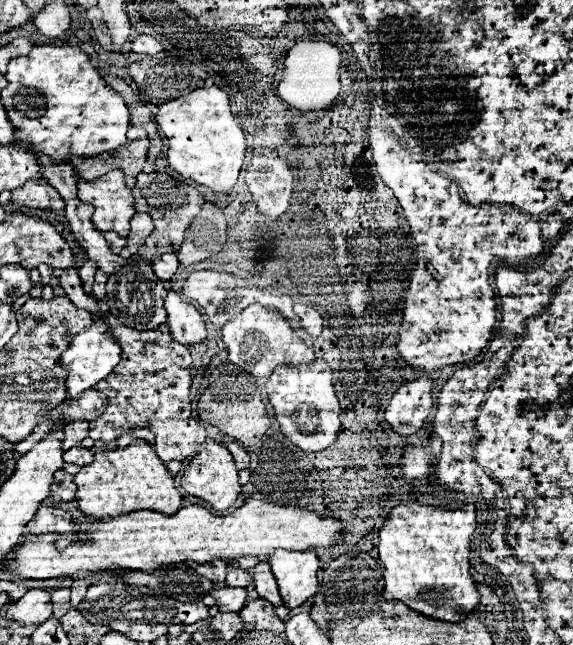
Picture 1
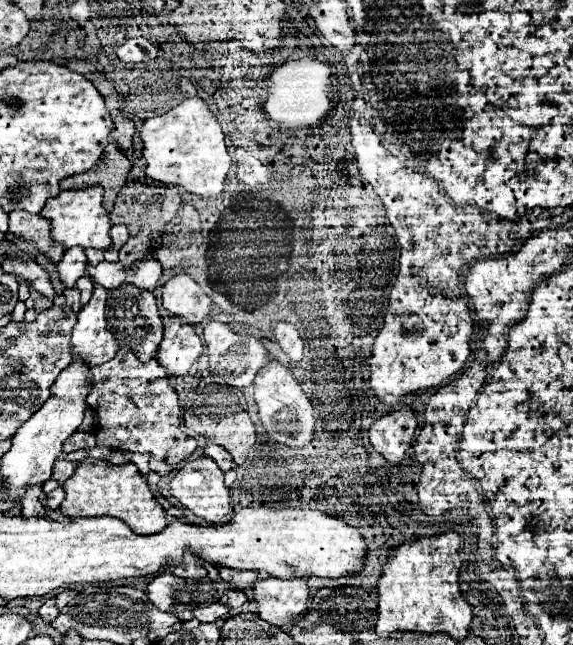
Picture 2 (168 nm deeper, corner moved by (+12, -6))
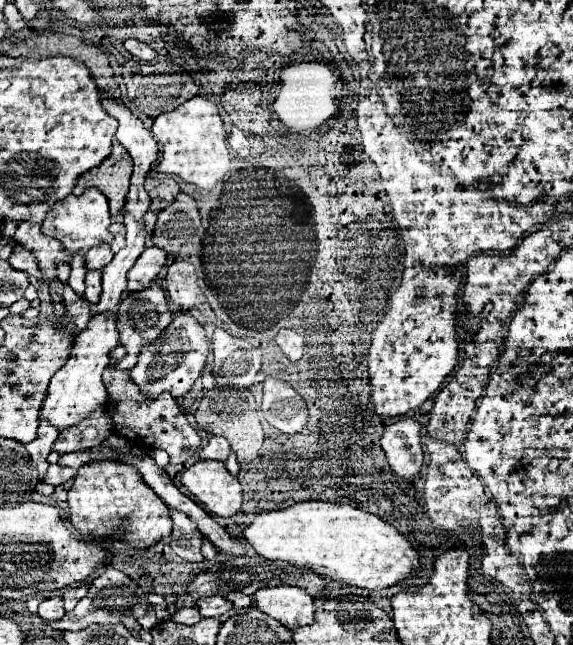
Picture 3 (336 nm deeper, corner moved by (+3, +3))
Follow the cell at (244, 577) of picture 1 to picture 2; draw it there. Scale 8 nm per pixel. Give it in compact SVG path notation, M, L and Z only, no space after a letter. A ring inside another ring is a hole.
M228 591L228 593L224 593L222 595L222 599L220 599L224 605L228 605L230 609L236 609L236 607L240 607L240 605L244 605L246 601L248 601L248 597L242 593L242 591Z

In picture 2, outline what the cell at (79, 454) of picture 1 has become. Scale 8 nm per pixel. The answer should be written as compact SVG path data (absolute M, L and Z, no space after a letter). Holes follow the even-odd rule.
M58 459L52 467L52 479L56 479L58 483L64 483L74 471L76 471L76 465L74 461L66 461L66 459Z

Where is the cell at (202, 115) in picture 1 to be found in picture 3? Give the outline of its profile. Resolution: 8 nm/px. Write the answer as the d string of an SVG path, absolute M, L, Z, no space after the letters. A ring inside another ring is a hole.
M195 96L183 102L179 108L159 114L153 122L153 136L161 146L161 160L157 164L157 172L175 174L185 182L211 190L229 170L231 158L223 120L217 106L203 96Z

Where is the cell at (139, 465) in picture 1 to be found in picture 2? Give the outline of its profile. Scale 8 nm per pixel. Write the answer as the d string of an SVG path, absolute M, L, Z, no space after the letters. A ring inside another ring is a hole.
M88 457L78 463L78 469L70 479L62 483L66 499L60 505L62 515L74 517L116 517L122 519L138 535L160 533L170 521L164 509L156 503L146 479L138 473L136 465L112 465L110 461Z

